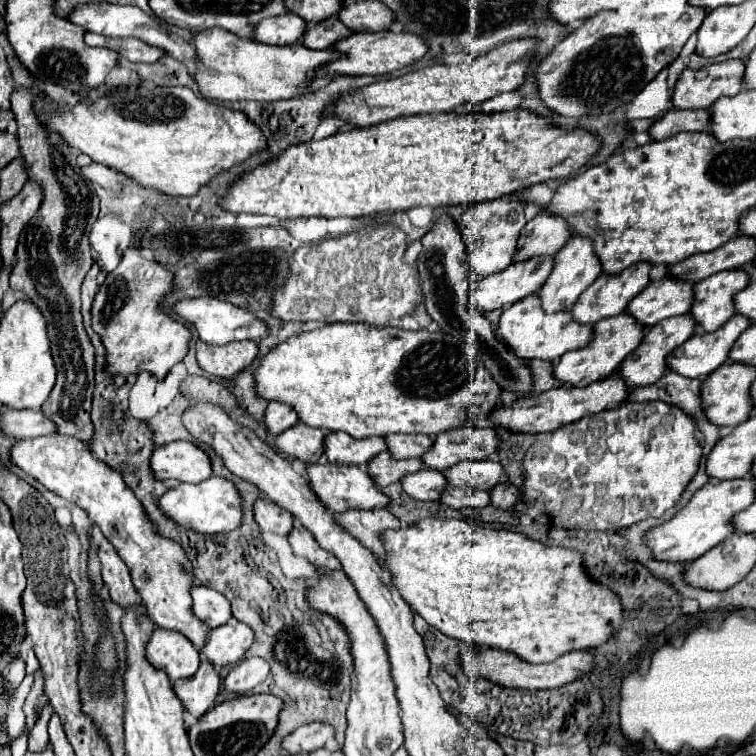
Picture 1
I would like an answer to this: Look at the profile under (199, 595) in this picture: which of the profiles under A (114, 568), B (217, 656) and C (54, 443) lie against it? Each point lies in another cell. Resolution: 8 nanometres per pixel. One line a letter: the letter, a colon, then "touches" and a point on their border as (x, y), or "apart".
A: apart
B: touches (218, 626)
C: touches (192, 611)

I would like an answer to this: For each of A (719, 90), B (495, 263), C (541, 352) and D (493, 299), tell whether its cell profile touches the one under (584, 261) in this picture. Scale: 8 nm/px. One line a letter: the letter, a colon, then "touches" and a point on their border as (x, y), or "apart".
A: apart
B: apart
C: touches (548, 312)
D: touches (547, 276)

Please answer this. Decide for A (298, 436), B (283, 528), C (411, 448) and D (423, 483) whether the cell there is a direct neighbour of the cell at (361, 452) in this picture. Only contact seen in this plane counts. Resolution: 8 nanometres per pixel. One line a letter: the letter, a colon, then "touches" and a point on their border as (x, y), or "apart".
A: touches (323, 443)
B: apart
C: touches (385, 443)
D: apart

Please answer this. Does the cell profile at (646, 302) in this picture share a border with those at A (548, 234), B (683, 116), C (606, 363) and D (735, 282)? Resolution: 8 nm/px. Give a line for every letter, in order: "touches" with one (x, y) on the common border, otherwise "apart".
A: apart
B: apart
C: touches (634, 320)
D: touches (690, 299)

